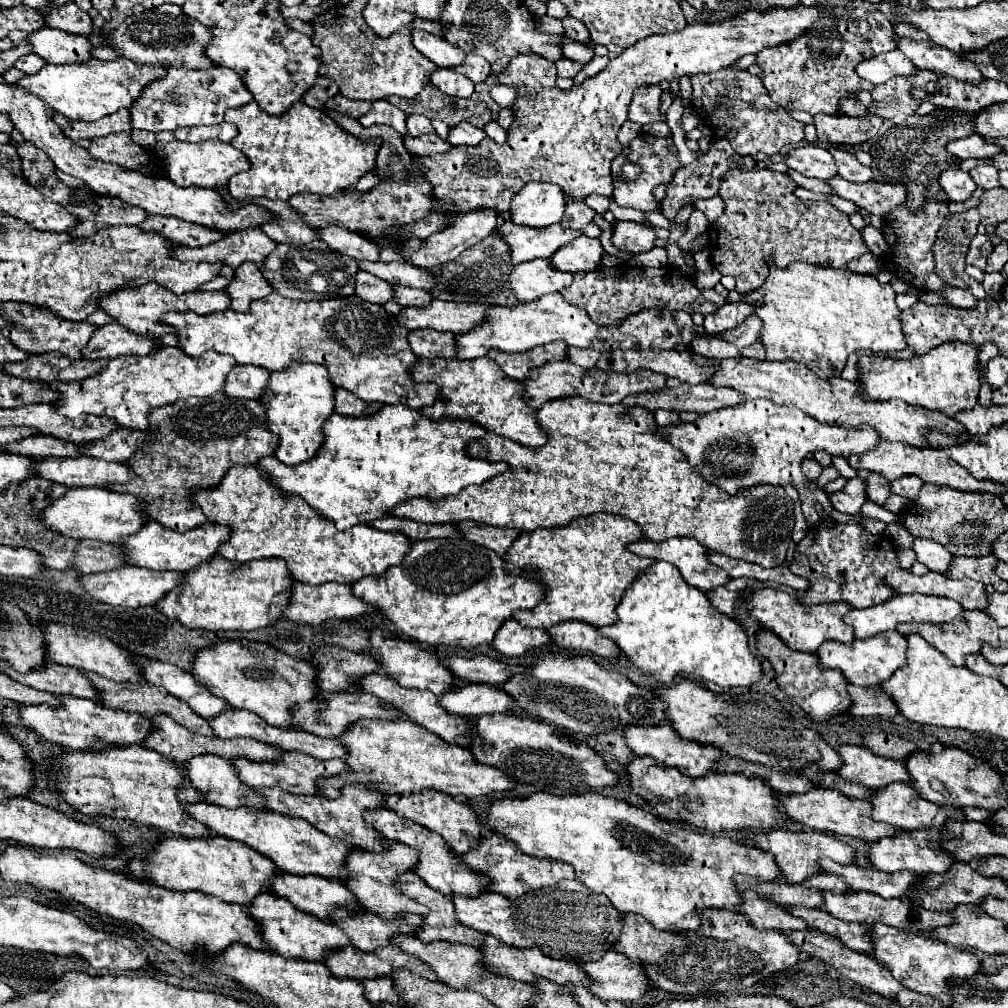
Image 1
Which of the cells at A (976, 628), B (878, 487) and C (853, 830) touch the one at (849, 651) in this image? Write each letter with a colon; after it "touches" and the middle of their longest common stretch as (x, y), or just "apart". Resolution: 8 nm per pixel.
A: touches (900, 633)
B: apart
C: apart

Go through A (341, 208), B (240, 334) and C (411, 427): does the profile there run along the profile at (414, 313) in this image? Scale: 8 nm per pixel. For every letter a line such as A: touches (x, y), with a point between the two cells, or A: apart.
A: apart
B: touches (400, 325)
C: apart

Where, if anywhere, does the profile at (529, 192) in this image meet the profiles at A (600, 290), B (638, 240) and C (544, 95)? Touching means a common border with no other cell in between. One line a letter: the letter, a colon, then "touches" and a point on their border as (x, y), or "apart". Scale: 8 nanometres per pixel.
A: apart
B: apart
C: touches (535, 181)

